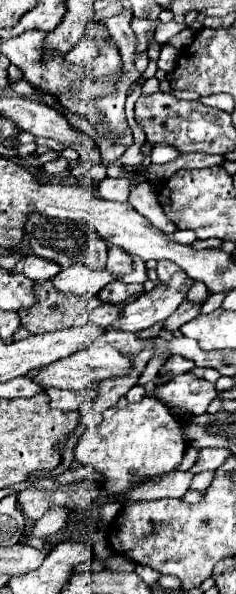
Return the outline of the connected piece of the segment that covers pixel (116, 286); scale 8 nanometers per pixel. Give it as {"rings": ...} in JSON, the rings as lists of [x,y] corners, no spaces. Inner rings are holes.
{"rings":[[[114,281],[110,285],[106,285],[100,291],[100,299],[104,303],[112,303],[112,305],[124,305],[130,297],[138,297],[140,293],[144,293],[142,285],[126,285],[122,281]]]}

